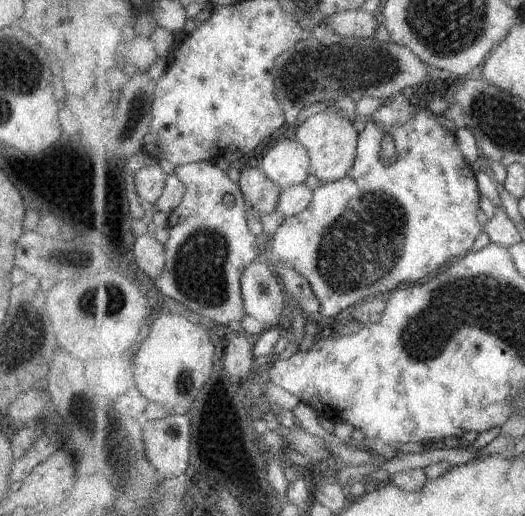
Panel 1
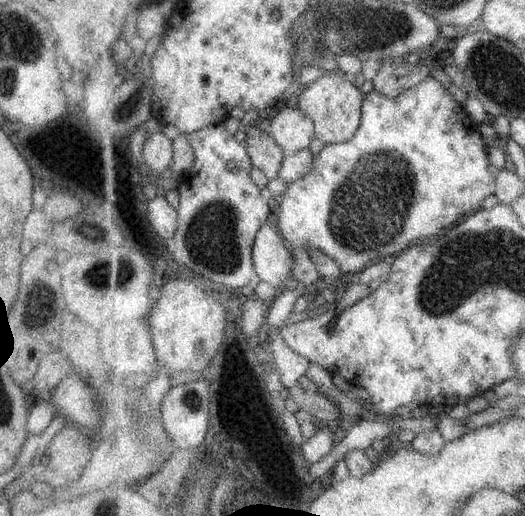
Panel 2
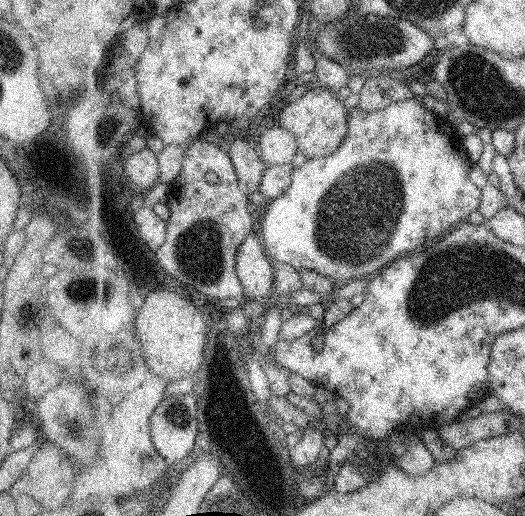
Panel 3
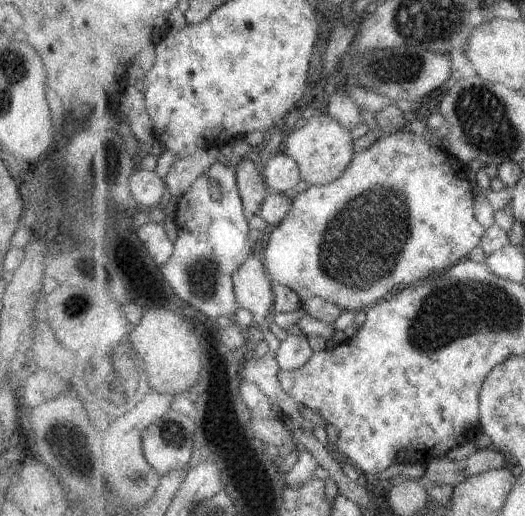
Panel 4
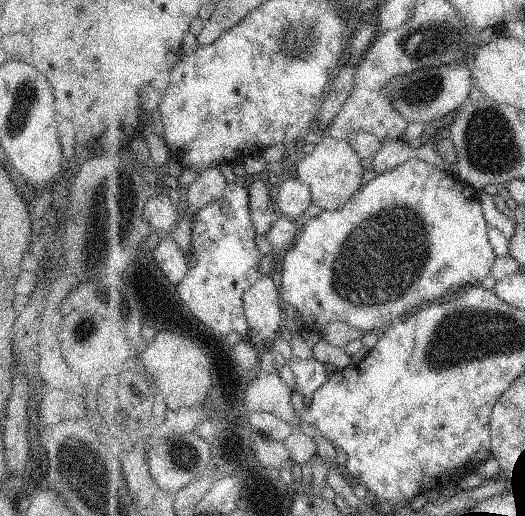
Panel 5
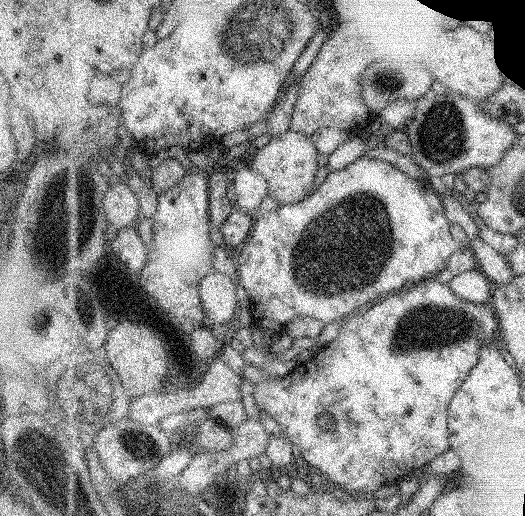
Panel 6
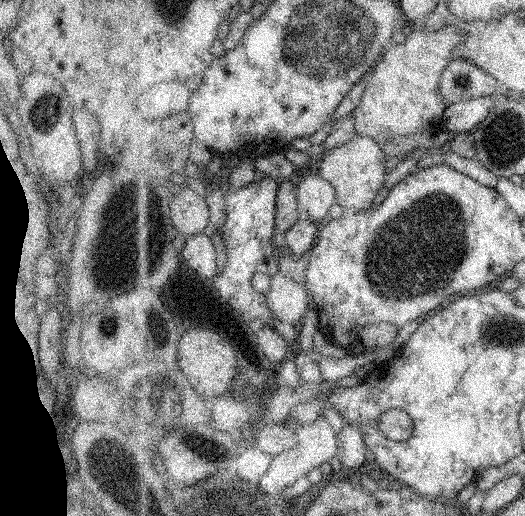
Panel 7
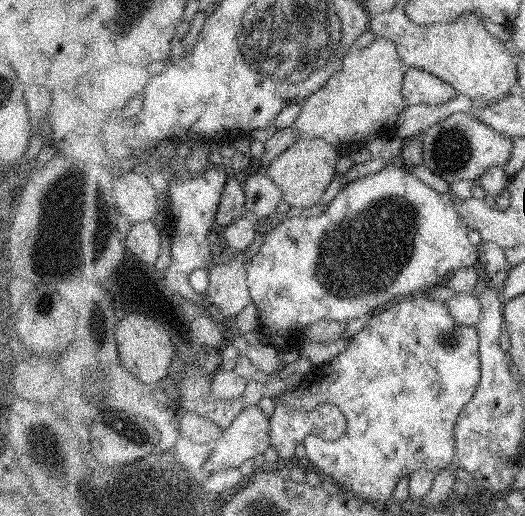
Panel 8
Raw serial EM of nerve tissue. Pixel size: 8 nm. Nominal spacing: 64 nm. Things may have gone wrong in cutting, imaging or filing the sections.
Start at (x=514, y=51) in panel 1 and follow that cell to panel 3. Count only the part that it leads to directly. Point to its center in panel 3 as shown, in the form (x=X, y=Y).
(x=503, y=20)

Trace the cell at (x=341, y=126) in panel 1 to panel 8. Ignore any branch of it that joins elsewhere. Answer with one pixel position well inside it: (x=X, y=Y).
(x=305, y=171)

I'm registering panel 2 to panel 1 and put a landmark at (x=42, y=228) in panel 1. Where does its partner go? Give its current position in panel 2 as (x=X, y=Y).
(x=52, y=200)

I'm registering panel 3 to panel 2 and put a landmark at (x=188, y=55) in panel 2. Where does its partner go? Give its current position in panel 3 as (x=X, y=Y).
(x=173, y=68)

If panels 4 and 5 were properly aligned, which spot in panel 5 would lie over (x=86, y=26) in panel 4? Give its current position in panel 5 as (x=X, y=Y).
(x=99, y=49)

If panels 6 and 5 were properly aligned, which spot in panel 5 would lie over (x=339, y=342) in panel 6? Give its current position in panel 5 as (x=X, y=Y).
(x=380, y=350)

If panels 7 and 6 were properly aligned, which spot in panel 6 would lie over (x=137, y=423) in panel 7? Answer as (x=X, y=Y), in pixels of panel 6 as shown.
(x=65, y=415)

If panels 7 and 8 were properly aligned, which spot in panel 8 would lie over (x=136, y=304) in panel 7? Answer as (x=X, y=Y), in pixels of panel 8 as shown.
(x=78, y=287)

